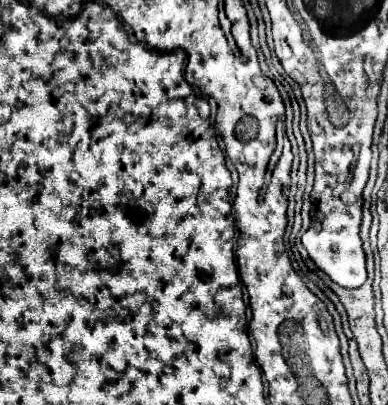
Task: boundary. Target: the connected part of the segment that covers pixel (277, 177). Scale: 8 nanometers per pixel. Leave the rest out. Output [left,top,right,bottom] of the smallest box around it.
[272,137,294,186]

